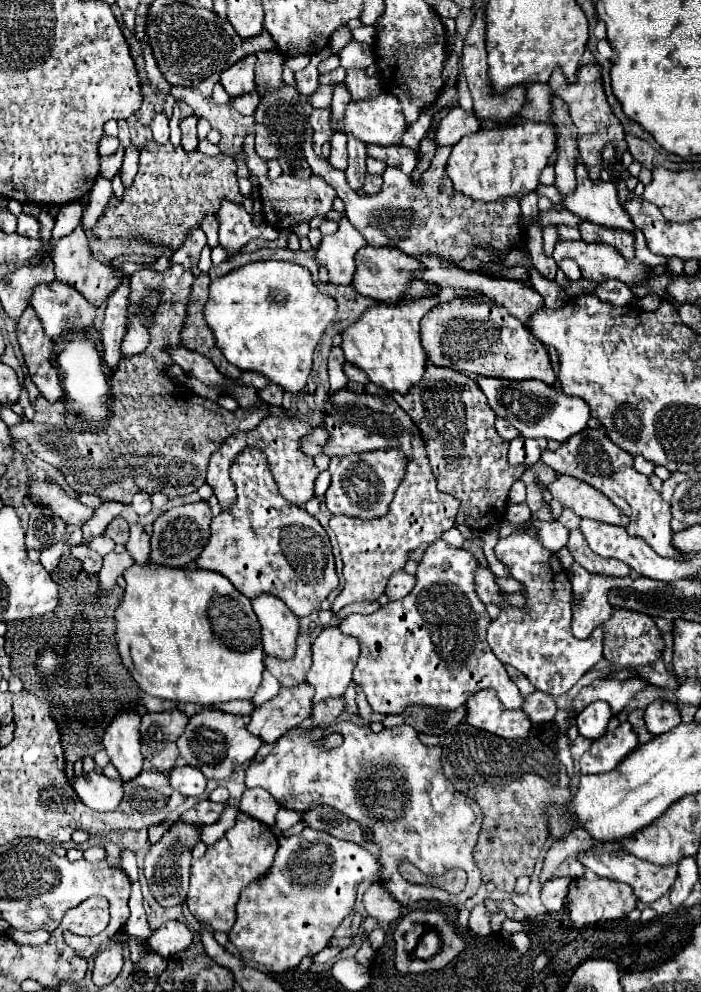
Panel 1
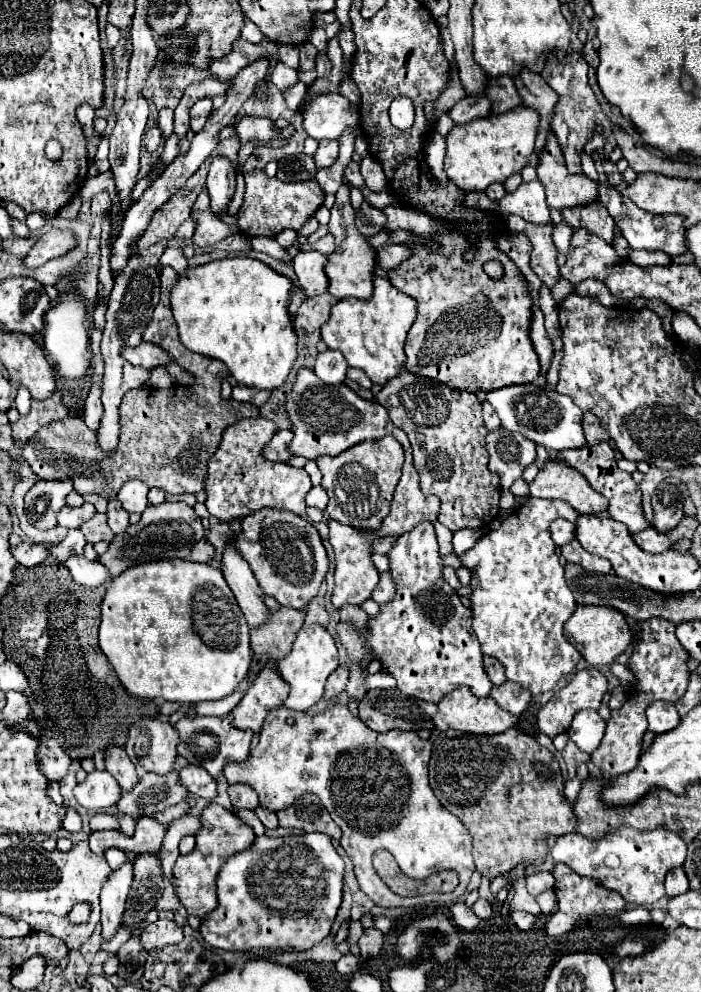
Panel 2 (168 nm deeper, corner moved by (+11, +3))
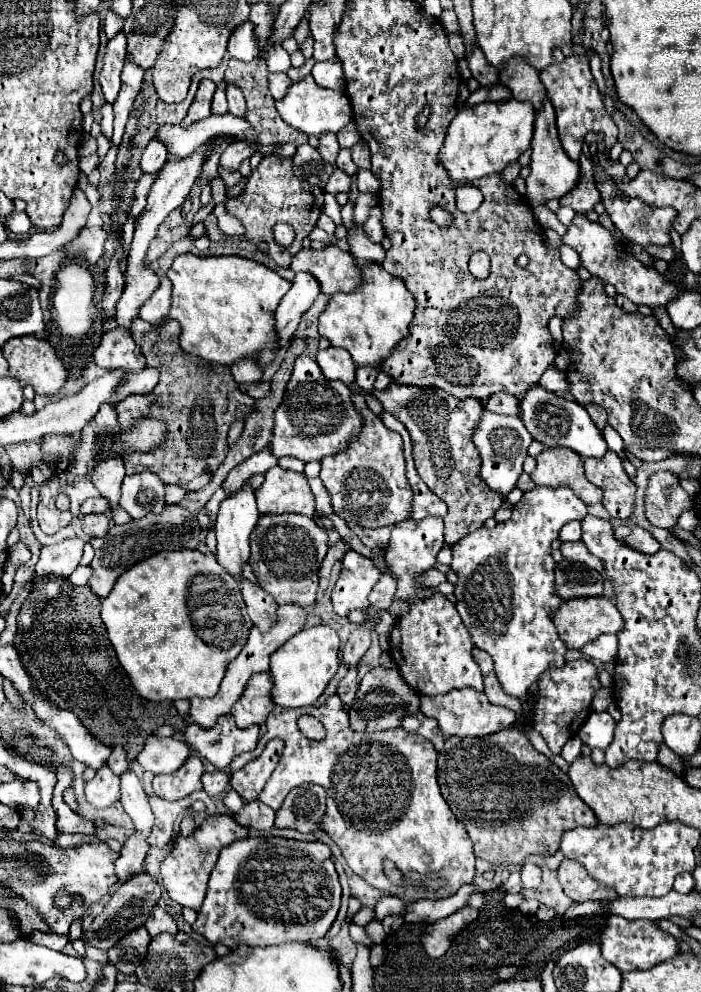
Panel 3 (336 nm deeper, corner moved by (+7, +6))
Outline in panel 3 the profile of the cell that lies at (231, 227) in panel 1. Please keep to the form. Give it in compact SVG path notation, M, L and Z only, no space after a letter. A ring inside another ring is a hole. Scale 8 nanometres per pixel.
M237 139L237 141L233 141L233 143L227 145L227 149L225 149L223 155L221 155L219 165L221 165L221 169L225 169L225 171L239 171L241 161L245 161L247 157L251 157L253 153L255 153L255 151L251 149L251 141L247 141L247 139Z

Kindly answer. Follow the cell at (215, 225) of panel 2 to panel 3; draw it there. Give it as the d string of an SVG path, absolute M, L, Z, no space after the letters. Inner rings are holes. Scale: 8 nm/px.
M215 177L211 181L211 193L213 193L213 203L219 205L225 201L225 195L227 195L227 189L225 189L225 183L221 177Z

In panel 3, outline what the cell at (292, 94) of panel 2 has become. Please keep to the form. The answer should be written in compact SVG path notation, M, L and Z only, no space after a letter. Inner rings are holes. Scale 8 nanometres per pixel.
M275 73L269 75L269 91L275 99L283 99L291 85L293 85L293 81L287 75L275 75Z

